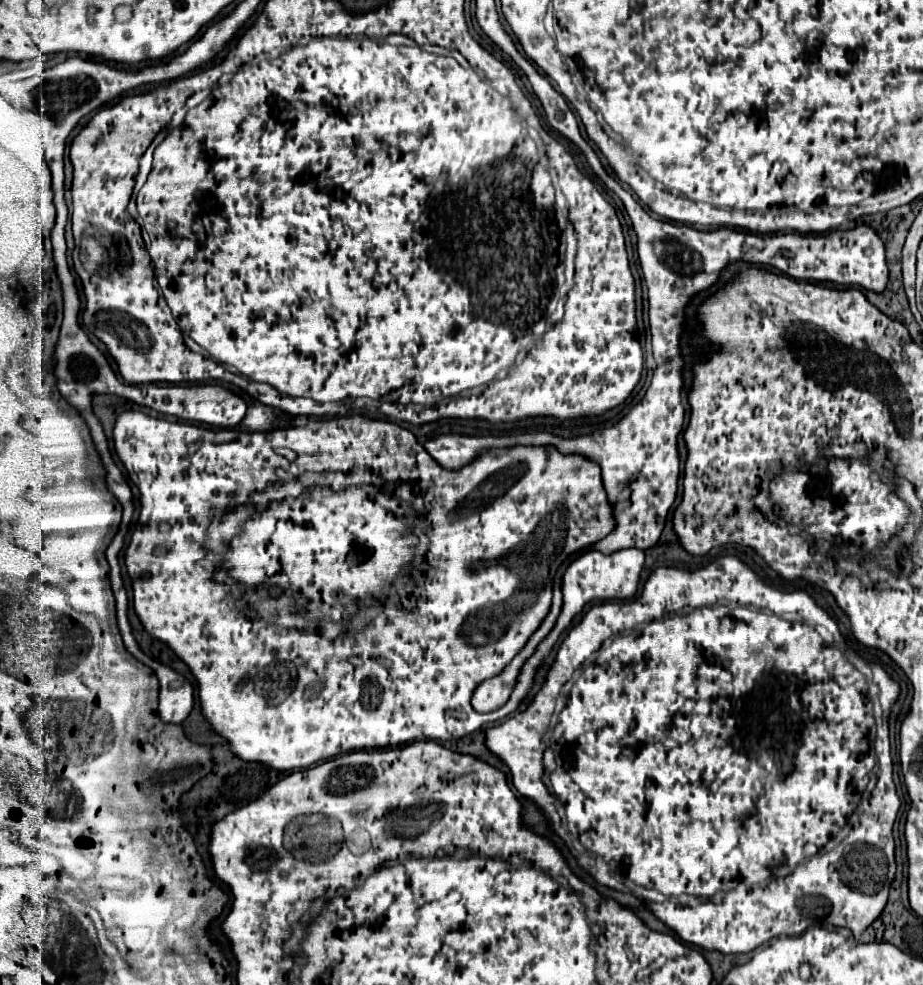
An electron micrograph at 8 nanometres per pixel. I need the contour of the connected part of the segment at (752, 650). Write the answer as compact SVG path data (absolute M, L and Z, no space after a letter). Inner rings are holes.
M725 555L725 557L719 557L719 559L717 559L717 561L713 561L711 565L697 568L692 571L689 569L678 569L677 567L659 567L659 569L655 569L655 571L651 573L651 577L645 581L643 591L641 591L641 595L639 595L637 599L627 601L627 603L599 603L599 605L593 605L593 607L591 607L591 609L589 609L589 611L581 617L581 621L569 629L567 637L565 637L565 639L561 641L561 645L559 645L559 651L557 651L557 655L555 655L555 661L551 663L551 667L549 667L549 671L547 671L547 677L545 677L545 683L543 683L543 687L539 689L539 693L531 699L531 703L527 705L527 709L525 709L525 711L517 711L517 713L513 713L513 715L509 715L509 719L507 719L507 721L503 721L503 723L499 723L499 725L493 725L493 727L487 727L487 729L485 729L485 747L487 747L487 749L495 755L495 757L499 757L499 759L501 759L501 761L509 767L515 789L517 789L523 797L531 797L531 801L535 801L535 803L537 803L547 817L553 833L566 842L570 851L572 848L572 843L570 843L571 833L577 833L577 839L583 843L583 847L585 847L585 849L595 849L595 851L589 851L589 853L591 853L593 857L599 857L601 861L598 861L595 858L576 858L580 867L585 869L596 880L596 882L601 885L624 893L634 894L636 897L643 897L645 900L651 899L651 901L659 901L659 903L655 903L653 907L649 907L649 911L651 911L651 913L653 913L659 921L663 921L669 929L673 929L673 931L675 931L675 933L677 933L683 941L693 943L693 945L699 945L699 947L703 947L705 951L719 951L719 953L723 953L723 955L741 955L741 953L749 953L749 951L757 949L759 945L763 945L765 941L769 941L769 939L773 939L773 937L777 937L777 935L791 935L791 937L801 935L801 933L803 933L803 931L805 931L811 923L829 923L829 925L835 925L835 927L847 927L847 929L851 929L851 931L853 931L853 935L855 935L857 939L861 939L861 933L863 933L863 931L865 931L865 929L867 929L867 927L869 927L869 925L871 925L871 923L873 923L873 921L881 915L881 911L885 909L887 899L889 899L889 891L891 891L891 883L893 883L893 879L895 879L897 863L895 863L895 839L893 839L893 826L895 819L897 819L897 813L899 813L899 807L901 807L901 799L897 794L896 786L893 781L894 765L891 765L891 761L885 761L885 754L880 754L878 756L878 764L874 770L877 776L875 791L873 791L873 795L869 797L869 801L863 801L863 793L865 793L863 783L865 783L865 781L869 783L869 773L871 773L871 769L873 769L873 767L875 767L875 763L877 763L877 757L875 757L875 753L871 751L871 741L869 741L871 727L875 727L873 701L871 701L871 697L869 697L869 683L867 683L865 675L863 675L861 671L857 671L857 669L855 669L855 667L847 661L845 653L843 653L839 647L825 643L825 641L823 641L823 637L815 631L815 627L811 627L811 625L823 625L823 627L827 627L827 629L829 629L829 631L837 637L837 641L841 639L841 631L839 631L837 623L833 621L833 617L829 617L829 613L827 613L827 611L819 611L819 609L821 609L821 607L815 603L815 599L813 599L806 590L794 589L793 591L784 591L773 585L765 583L765 581L763 581L763 579L761 579L761 577L759 577L759 575L757 575L751 567L747 567L747 565L745 565L745 563L743 563L737 555ZM787 611L797 611L797 613L799 613L799 615L796 613L789 614L789 617L791 619L794 618L795 621L789 621L789 619L783 619L783 617L781 617L781 615L787 616ZM607 637L613 637L613 641L611 641L611 645L609 645L607 649L603 649L603 647L601 647L601 643L603 643ZM583 663L589 663L589 665L581 669L581 677L573 683L573 687L571 687L569 695L565 697L565 707L563 707L563 711L559 713L557 723L555 723L555 727L553 727L553 735L551 735L551 743L549 743L549 747L551 747L551 749L549 748L547 750L547 748L545 749L545 743L543 743L543 735L549 731L549 721L551 721L551 715L555 713L555 705L557 705L557 701L559 701L559 697L561 697L561 687L563 687L563 685L571 679L573 671L575 671L575 669L579 669ZM541 775L543 775L543 780L544 777L549 777L549 779L551 779L551 789L553 789L553 795L555 796L551 795L551 793L547 791L547 787L541 783ZM557 799L565 805L565 817L567 817L567 823L569 823L569 831L571 831L571 833L568 831L567 826L563 825L562 819L557 811ZM841 837L843 837L845 841L841 841L835 849L827 849L827 851L823 851L823 849L829 845L829 841L833 841L833 839L841 839ZM610 867L611 871L621 869L621 871L623 871L623 873L625 873L625 875L627 875L627 877L635 883L635 892L629 890L623 879L620 878L619 882L618 876L615 876L614 874L611 876ZM641 881L645 883L645 887L647 888L637 886L641 883ZM701 893L715 893L715 897L717 897L717 895L721 895L721 897L719 897L719 901L713 901L713 899L705 899Z

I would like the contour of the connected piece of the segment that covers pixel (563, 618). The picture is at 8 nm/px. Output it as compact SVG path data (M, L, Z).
M589 549L585 553L581 553L575 561L569 563L569 567L565 569L563 573L563 585L561 585L561 591L563 591L563 609L561 609L561 615L555 623L555 627L551 629L551 633L537 645L537 653L533 653L527 661L525 661L525 673L529 677L535 675L535 669L537 665L549 655L553 643L559 639L559 635L563 633L563 629L571 623L571 619L583 611L583 607L591 601L625 601L635 597L635 591L637 591L637 585L639 585L639 573L641 573L641 567L643 567L643 561L645 561L645 555L641 549L621 549L621 553L611 553L611 555L603 555L601 551L595 551L595 549Z

